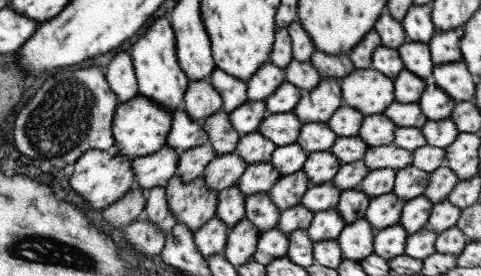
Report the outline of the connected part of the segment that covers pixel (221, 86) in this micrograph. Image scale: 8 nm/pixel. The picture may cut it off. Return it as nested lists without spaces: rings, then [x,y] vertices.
[[[214,68],[214,71],[208,77],[210,85],[214,87],[214,91],[221,97],[221,109],[230,113],[237,109],[247,100],[246,82],[238,77],[232,77],[228,73],[224,73],[222,69]]]

